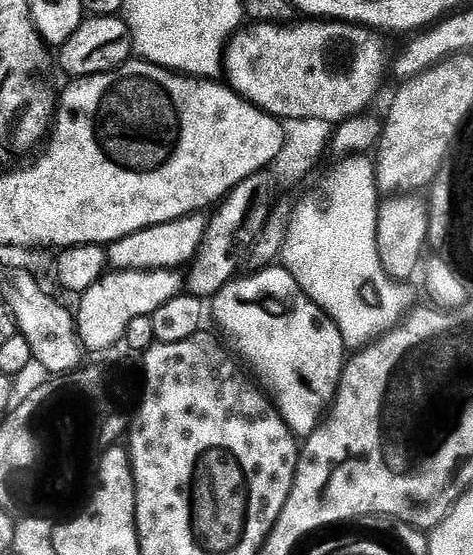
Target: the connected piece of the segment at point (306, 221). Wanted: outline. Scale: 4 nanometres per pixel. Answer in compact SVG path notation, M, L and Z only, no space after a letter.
M348 157L342 162L344 163L340 164L307 199L297 200L294 208L294 216L291 219L290 231L287 233L286 243L282 247L280 259L286 270L290 272L293 279L300 285L302 292L338 326L342 334L342 340L346 342L347 348L361 349L367 343L379 338L383 333L397 328L394 326L398 322L398 326L403 322L404 316L411 306L411 304L409 305L410 291L406 288L409 286L405 282L390 278L389 273L387 273L384 265L380 261L380 253L378 252L378 209L380 206L380 192L378 190L378 177L375 164L371 160L369 163L366 157Z

